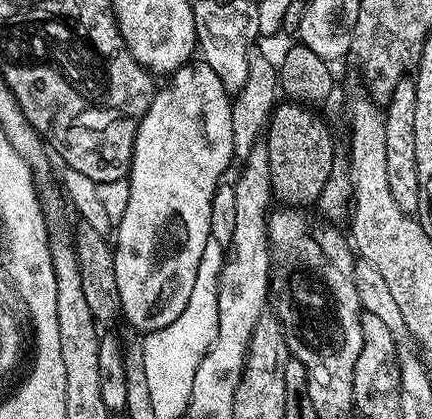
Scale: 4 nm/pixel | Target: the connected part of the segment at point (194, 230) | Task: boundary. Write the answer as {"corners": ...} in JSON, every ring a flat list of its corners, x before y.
{"corners":[[190,61,168,76,166,83,169,84,162,91,160,88,154,94,151,105,135,133,133,160,129,166,127,176,130,185,127,209,124,210,121,219,115,223,117,243,115,239,113,256,115,257,115,281,119,284,121,313,124,322,129,322,135,330,141,331,140,333,158,331,167,325,171,325,171,321,175,321,175,317,179,317,183,313,183,309,187,309,187,301,191,301,191,288,195,285,195,273,199,271,199,261,203,257,203,249,207,249,207,241,211,237,211,205,213,204,213,198,217,192,217,186,226,178,225,170,232,163,235,163,235,156,233,154,235,149,235,133,231,131,233,99,231,98,231,92,223,85,223,81,219,81,219,76,216,75,215,69,211,69,211,65,207,65,203,61]]}

